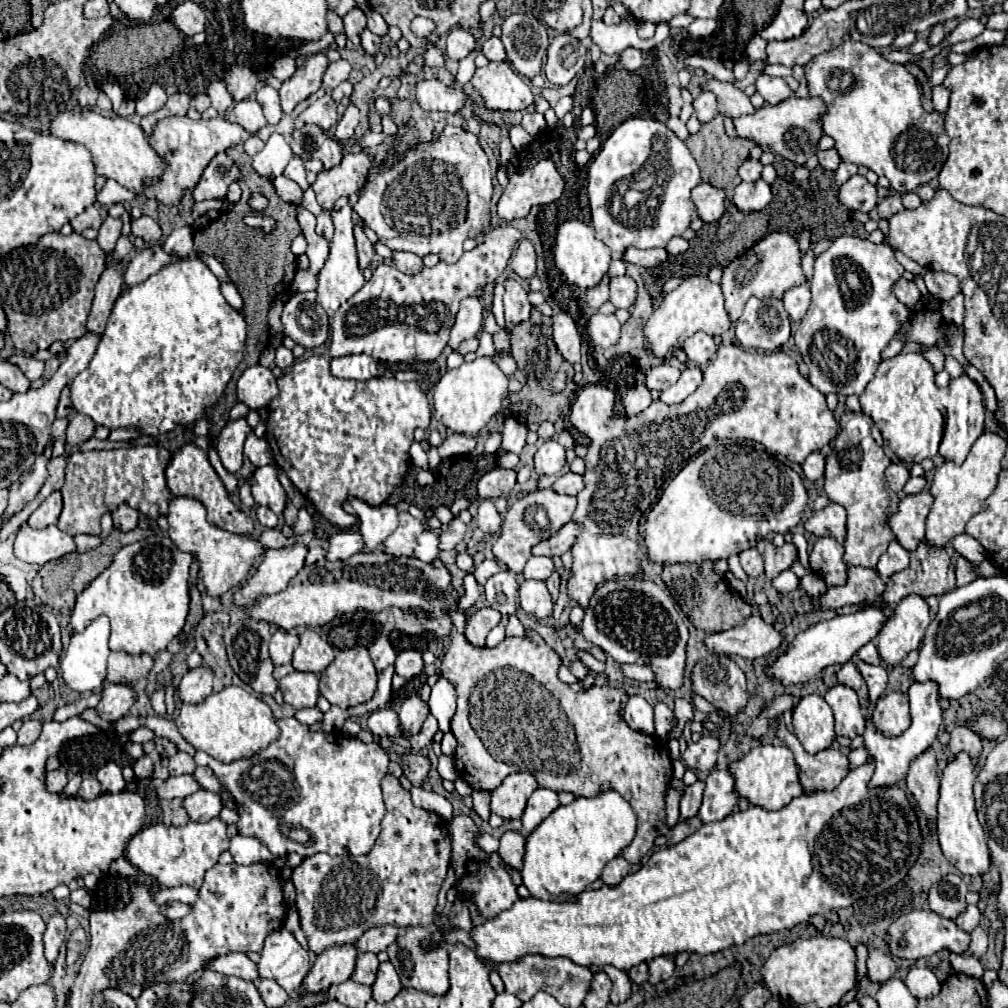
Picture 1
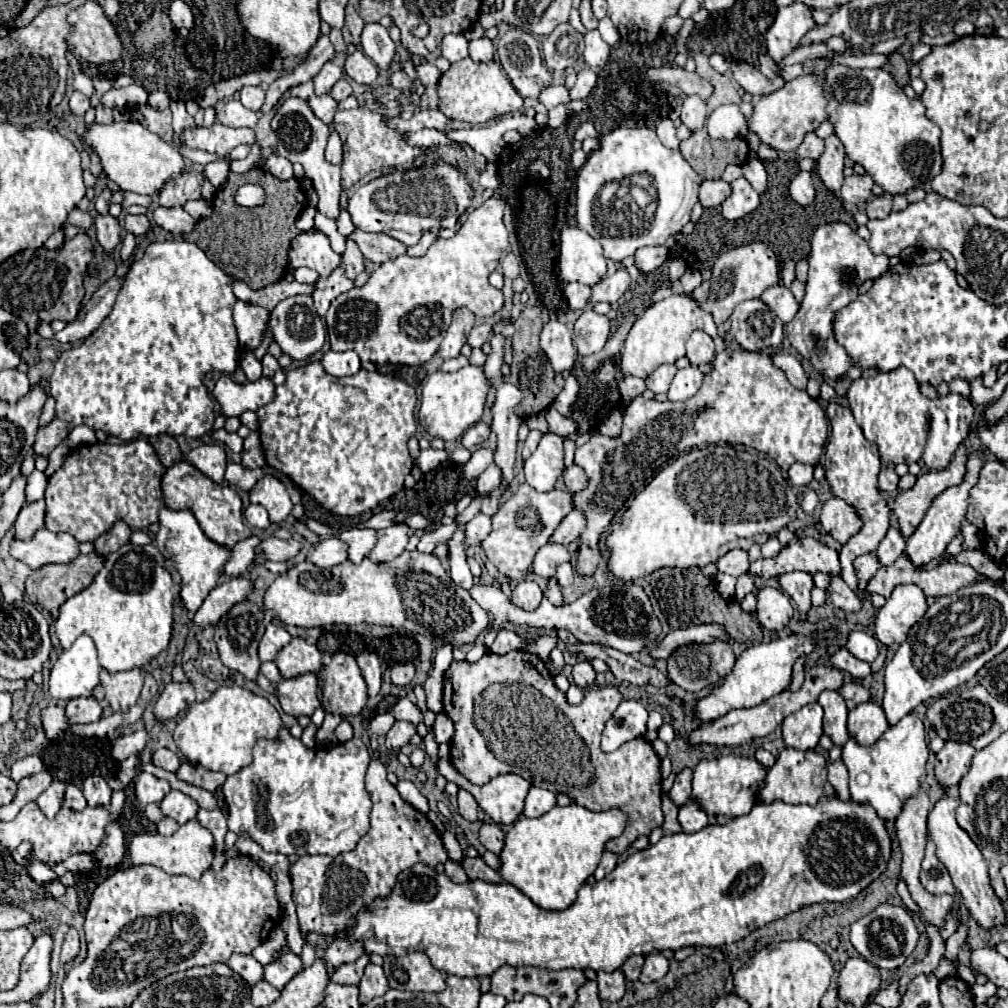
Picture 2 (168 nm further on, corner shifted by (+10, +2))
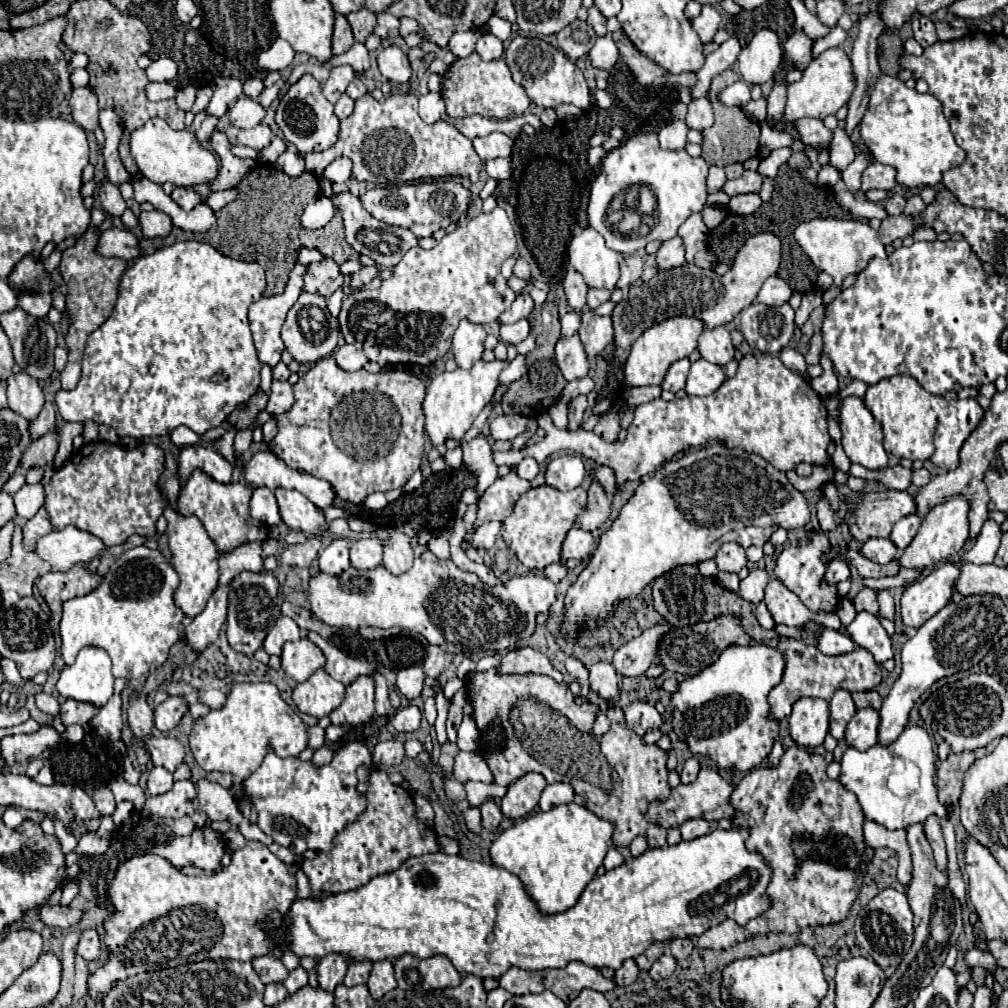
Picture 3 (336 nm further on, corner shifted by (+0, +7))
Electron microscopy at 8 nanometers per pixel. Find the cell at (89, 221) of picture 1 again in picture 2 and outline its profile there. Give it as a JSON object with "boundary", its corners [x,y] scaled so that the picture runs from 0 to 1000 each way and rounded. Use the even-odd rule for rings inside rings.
{"boundary":[[[73,205],[69,211],[67,211],[67,217],[65,217],[67,223],[75,223],[79,227],[87,227],[91,223],[91,215],[85,211],[85,209],[79,209],[77,205]]]}

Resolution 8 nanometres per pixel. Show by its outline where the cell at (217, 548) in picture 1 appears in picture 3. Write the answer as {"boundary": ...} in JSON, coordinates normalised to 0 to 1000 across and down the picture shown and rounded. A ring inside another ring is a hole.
{"boundary":[[[171,504],[163,506],[163,514],[167,516],[167,534],[169,534],[169,548],[171,548],[171,563],[179,571],[179,579],[173,587],[173,597],[175,601],[187,611],[192,613],[196,611],[202,603],[206,593],[216,581],[216,546],[212,538],[206,534],[200,518],[194,512],[181,512],[173,508]]]}

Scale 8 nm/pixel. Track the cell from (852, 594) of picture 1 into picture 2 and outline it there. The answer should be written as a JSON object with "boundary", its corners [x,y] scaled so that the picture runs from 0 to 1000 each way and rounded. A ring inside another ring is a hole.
{"boundary":[[[861,549],[861,551],[855,551],[855,553],[849,553],[847,555],[847,564],[849,564],[849,572],[851,572],[851,584],[853,586],[859,586],[863,574],[869,570],[873,559],[869,555],[867,549]]]}

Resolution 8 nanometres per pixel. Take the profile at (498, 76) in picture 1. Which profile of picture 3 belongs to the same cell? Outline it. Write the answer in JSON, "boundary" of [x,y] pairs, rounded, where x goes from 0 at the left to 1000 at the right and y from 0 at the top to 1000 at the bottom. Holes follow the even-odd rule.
{"boundary":[[[468,52],[462,58],[454,58],[438,75],[438,97],[442,101],[442,113],[448,117],[462,117],[468,113],[476,113],[488,119],[500,119],[518,115],[526,99],[514,83],[510,83],[506,69],[500,62],[500,58],[480,62],[472,52]]]}

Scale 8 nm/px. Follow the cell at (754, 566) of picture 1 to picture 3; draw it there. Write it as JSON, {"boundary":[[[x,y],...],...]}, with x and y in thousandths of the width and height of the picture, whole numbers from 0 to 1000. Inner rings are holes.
{"boundary":[[[722,538],[712,544],[708,556],[716,567],[734,567],[734,563],[740,562],[740,548],[730,538]]]}

